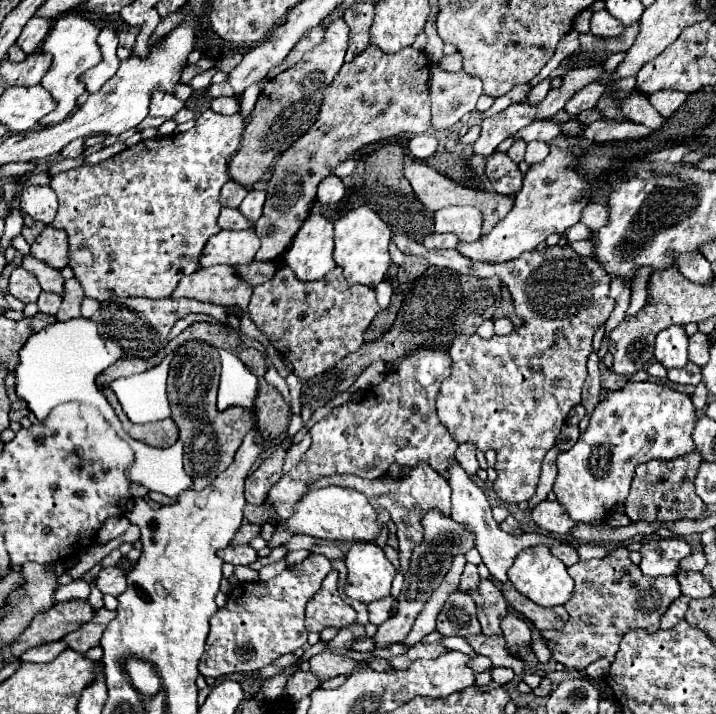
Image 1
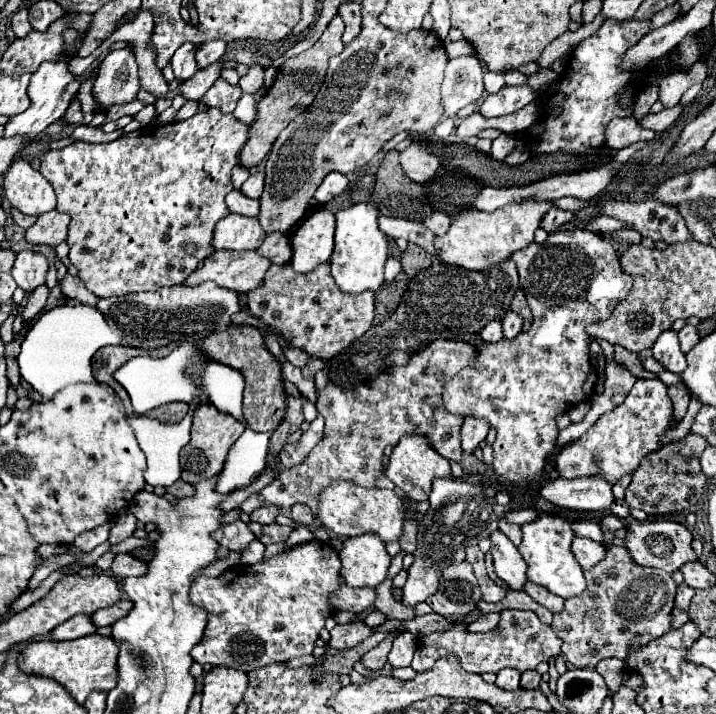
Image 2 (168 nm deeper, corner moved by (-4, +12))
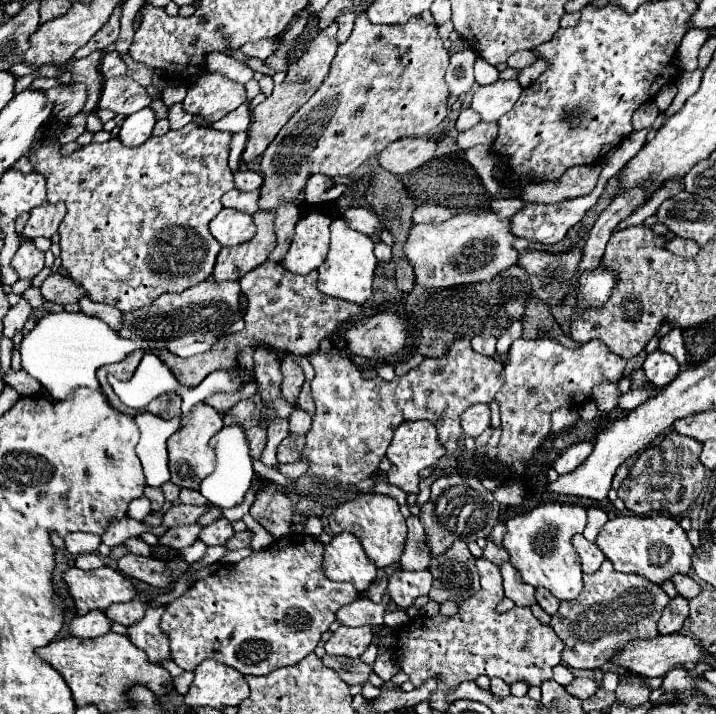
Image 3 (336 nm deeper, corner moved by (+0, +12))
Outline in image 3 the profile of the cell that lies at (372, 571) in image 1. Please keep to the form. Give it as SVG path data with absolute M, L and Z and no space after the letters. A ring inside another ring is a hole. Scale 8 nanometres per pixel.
M350 532L336 534L328 544L324 544L322 570L326 578L334 582L354 584L358 592L364 592L378 576L378 568L368 560L360 542Z

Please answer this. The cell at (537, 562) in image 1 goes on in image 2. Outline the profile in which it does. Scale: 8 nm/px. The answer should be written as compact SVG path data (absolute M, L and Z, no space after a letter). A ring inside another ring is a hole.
M542 514L538 520L524 524L522 526L522 544L518 546L518 552L528 564L528 580L534 584L540 584L548 588L552 594L560 598L572 598L584 592L586 580L582 576L580 564L576 564L572 552L570 552L570 542L574 538L574 532L570 530L570 522L560 516L548 516Z

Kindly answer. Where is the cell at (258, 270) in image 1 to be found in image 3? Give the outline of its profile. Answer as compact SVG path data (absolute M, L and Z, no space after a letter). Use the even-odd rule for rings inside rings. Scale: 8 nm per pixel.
M286 204L282 208L276 210L276 222L274 222L274 230L276 230L276 238L278 244L274 248L274 252L268 256L268 260L272 262L280 262L290 240L294 234L294 226L300 220L300 208L296 204Z

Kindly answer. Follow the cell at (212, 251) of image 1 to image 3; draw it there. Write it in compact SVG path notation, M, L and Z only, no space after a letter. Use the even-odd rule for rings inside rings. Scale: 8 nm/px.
M222 208L220 214L210 222L210 232L222 246L236 246L252 240L256 226L250 214Z

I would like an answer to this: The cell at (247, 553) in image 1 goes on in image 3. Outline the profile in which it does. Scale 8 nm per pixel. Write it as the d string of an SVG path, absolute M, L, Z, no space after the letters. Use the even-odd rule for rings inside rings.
M222 516L220 520L204 526L198 534L198 538L206 544L206 546L216 546L216 544L226 544L228 538L234 536L234 530L230 526L230 522Z

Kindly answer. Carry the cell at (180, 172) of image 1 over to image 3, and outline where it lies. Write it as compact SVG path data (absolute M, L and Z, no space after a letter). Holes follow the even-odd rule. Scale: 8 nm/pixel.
M190 122L180 130L170 130L166 136L150 136L142 146L138 148L126 148L118 138L108 140L106 144L88 144L82 150L70 154L70 156L62 156L60 154L60 146L56 142L42 142L40 146L30 150L30 162L34 166L36 172L44 174L48 178L48 202L56 204L56 202L64 202L66 204L66 214L60 222L60 246L62 246L62 266L70 272L70 278L76 280L78 284L82 284L88 290L88 298L92 298L94 302L104 302L110 304L114 308L118 308L120 312L132 312L138 310L142 306L150 306L160 294L166 292L184 292L186 288L196 286L202 280L208 280L212 276L214 270L214 262L216 256L220 252L220 244L218 240L214 240L214 236L208 230L208 222L222 210L222 194L226 194L228 190L234 188L234 180L232 180L232 172L228 168L228 152L230 152L230 132L218 132L214 128L200 128L198 124Z

